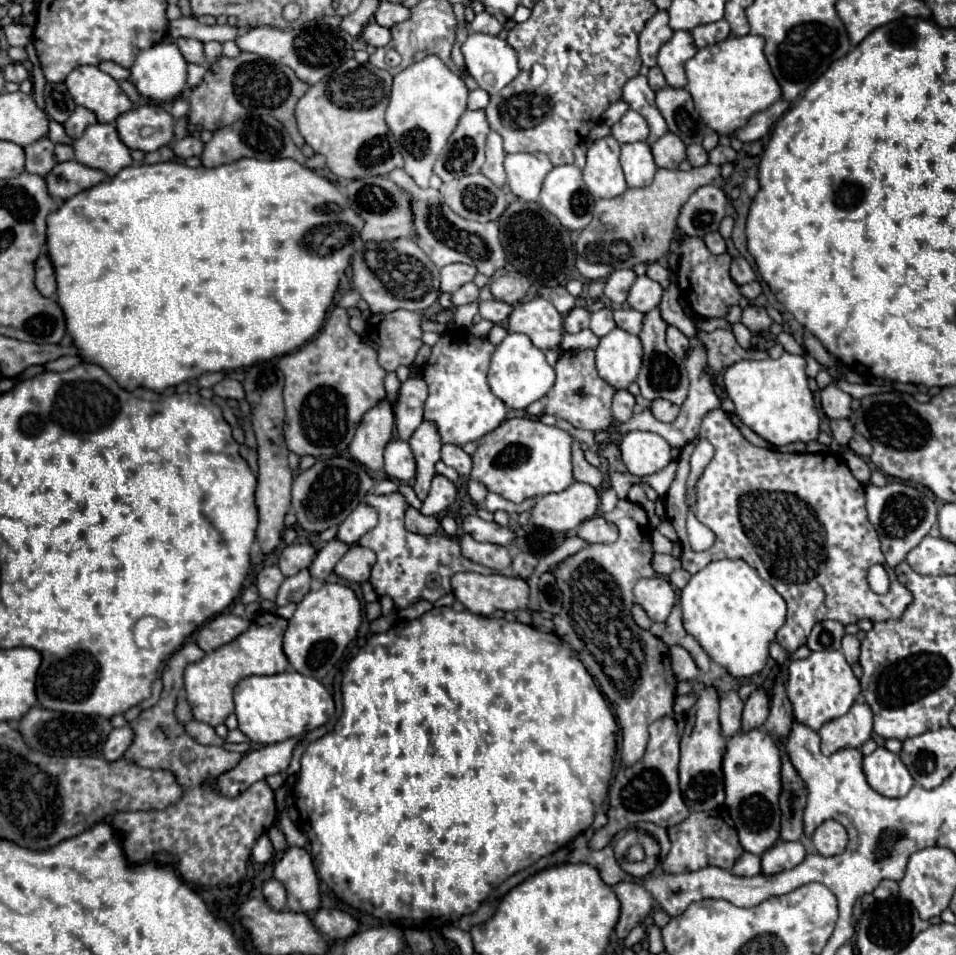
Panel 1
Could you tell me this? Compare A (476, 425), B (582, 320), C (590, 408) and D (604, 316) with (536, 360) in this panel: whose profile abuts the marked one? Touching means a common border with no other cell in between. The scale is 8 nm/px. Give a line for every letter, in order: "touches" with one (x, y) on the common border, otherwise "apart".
A: touches (489, 384)
B: apart
C: touches (546, 393)
D: apart

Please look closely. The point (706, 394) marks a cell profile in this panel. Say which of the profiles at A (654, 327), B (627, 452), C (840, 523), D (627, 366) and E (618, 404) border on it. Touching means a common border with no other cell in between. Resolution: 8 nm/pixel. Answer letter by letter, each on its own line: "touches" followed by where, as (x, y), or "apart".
A: touches (688, 382)
B: touches (650, 431)
C: touches (703, 418)
D: apart
E: touches (626, 419)

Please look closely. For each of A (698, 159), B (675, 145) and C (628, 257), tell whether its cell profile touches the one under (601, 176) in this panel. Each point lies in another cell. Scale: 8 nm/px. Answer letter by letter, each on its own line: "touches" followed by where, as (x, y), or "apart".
A: apart
B: apart
C: touches (612, 197)

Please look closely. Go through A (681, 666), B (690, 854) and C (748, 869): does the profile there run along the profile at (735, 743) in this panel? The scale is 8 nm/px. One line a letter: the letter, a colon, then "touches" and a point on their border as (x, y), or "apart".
A: apart
B: touches (737, 836)
C: touches (752, 853)

